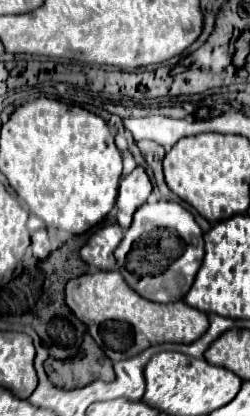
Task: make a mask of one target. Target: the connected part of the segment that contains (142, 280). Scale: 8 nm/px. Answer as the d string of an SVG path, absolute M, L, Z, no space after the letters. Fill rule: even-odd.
M145 203L135 211L131 227L115 249L115 259L125 283L141 297L155 303L181 301L203 263L203 233L193 215L179 203ZM193 239L197 239L197 245L193 245Z

